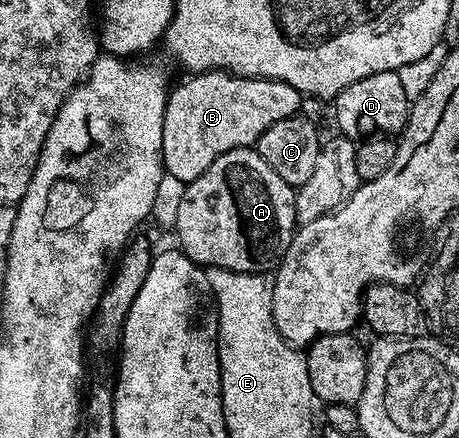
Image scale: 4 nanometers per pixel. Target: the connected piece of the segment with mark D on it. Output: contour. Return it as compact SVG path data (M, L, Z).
M399 71L370 74L370 78L362 78L350 86L346 86L346 90L342 90L334 97L335 104L336 124L340 127L337 128L339 135L348 140L363 142L377 134L396 138L408 125L410 101L402 86Z

